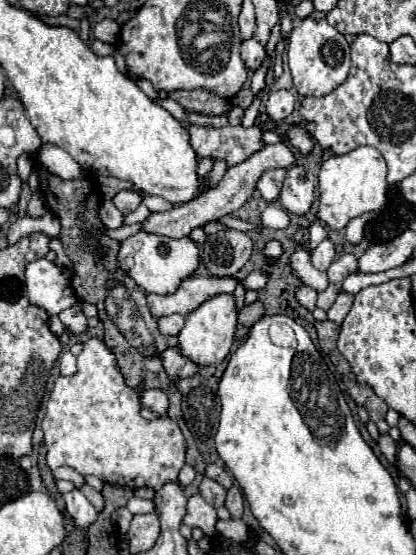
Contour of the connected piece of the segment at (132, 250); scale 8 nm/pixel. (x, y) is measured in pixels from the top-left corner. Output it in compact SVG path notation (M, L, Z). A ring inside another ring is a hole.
M139 232L125 242L121 242L119 250L119 266L147 292L147 294L173 294L179 284L193 276L193 272L199 268L199 248L189 236L183 236L179 240L171 240L167 236L151 234L151 232Z

